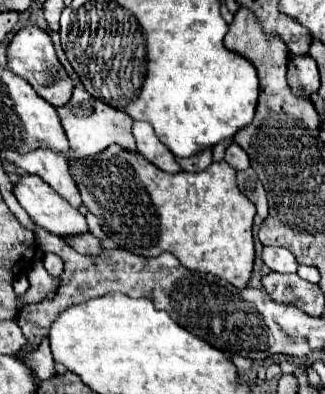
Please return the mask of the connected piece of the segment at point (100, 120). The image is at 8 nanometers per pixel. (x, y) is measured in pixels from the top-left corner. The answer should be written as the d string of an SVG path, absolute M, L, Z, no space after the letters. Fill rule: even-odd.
M76 82L76 86L74 86L70 102L56 108L56 112L62 120L62 126L68 136L68 142L74 150L74 156L78 156L78 158L88 156L88 154L98 154L100 150L108 148L110 144L120 144L126 150L136 150L136 142L130 132L134 120L126 112L116 110L116 108L104 104L102 100L96 100L94 96L90 96L80 82Z

